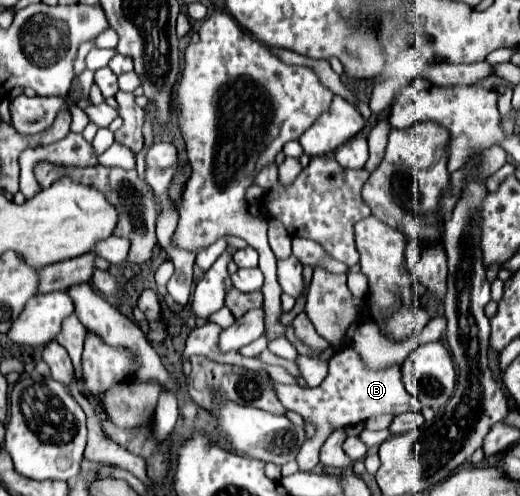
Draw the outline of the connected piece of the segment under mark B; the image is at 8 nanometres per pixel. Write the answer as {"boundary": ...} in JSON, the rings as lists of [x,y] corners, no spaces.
{"boundary":[[[344,343],[328,361],[328,375],[316,389],[302,389],[298,385],[282,385],[274,383],[276,395],[280,403],[302,417],[312,417],[316,425],[320,425],[320,433],[306,441],[298,453],[300,471],[312,471],[318,465],[318,451],[328,439],[332,427],[348,427],[356,423],[364,423],[370,417],[378,415],[400,415],[406,411],[420,411],[420,401],[412,397],[402,383],[402,373],[398,365],[390,365],[386,369],[370,369],[362,361],[360,353]]]}

